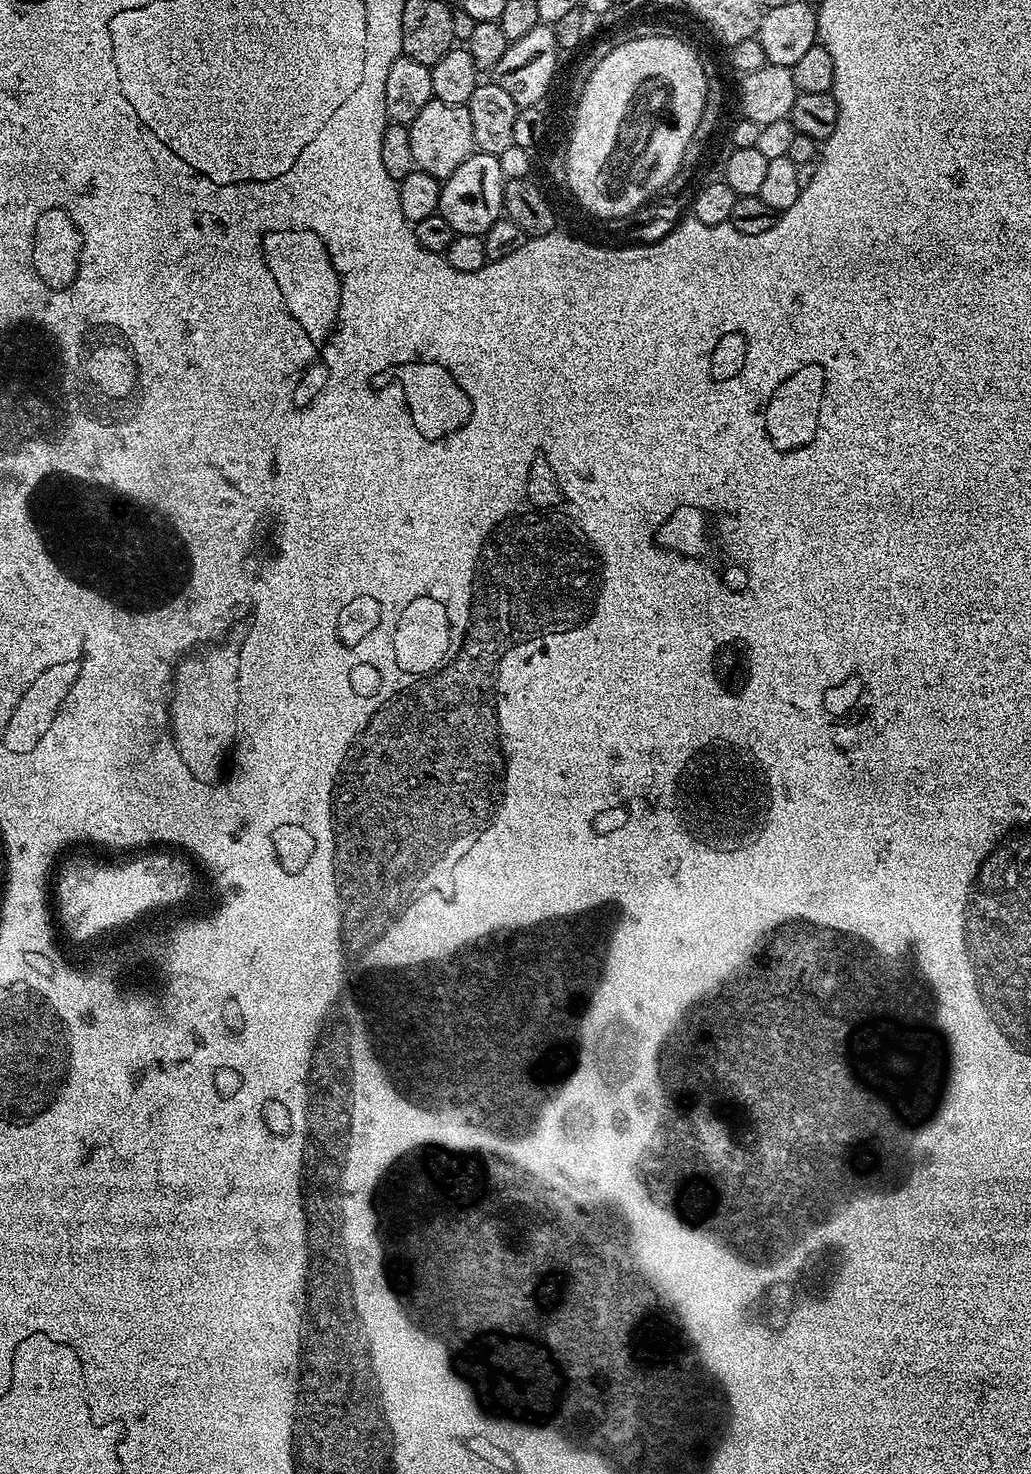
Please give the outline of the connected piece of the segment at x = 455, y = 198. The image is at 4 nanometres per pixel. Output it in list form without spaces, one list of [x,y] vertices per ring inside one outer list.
[[[479,150],[472,153],[454,174],[440,186],[439,214],[452,227],[456,234],[462,236],[484,236],[502,219],[504,211],[504,175],[499,156],[491,156]]]

